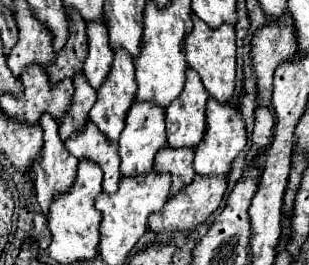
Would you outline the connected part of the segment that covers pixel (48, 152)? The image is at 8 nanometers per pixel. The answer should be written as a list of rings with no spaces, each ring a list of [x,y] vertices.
[[[43,113],[39,123],[43,125],[43,149],[41,155],[33,161],[33,175],[37,201],[47,215],[53,195],[65,193],[65,189],[73,185],[79,161],[65,149],[63,141],[57,135],[59,125],[53,117],[49,117],[49,113]]]

